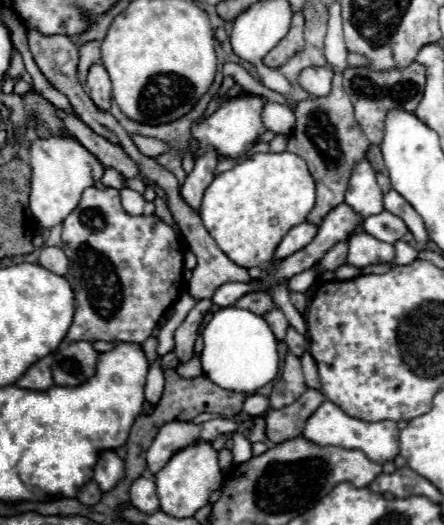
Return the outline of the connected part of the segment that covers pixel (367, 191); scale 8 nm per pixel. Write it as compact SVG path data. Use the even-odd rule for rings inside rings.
M362 159L354 165L350 181L348 181L348 191L346 191L346 203L358 211L364 219L368 215L384 211L382 205L382 191L376 183L376 171L368 163L368 159Z

